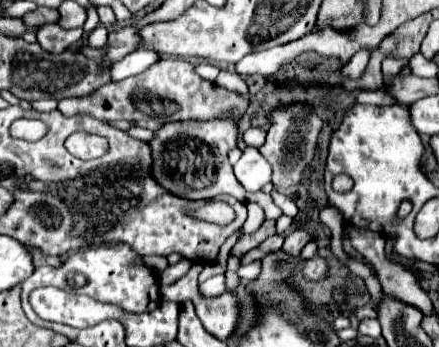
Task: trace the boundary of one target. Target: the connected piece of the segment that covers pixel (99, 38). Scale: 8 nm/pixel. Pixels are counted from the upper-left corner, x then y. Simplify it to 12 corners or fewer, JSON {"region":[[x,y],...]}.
{"region":[[104,24],[88,36],[88,46],[102,48],[108,34]]}

